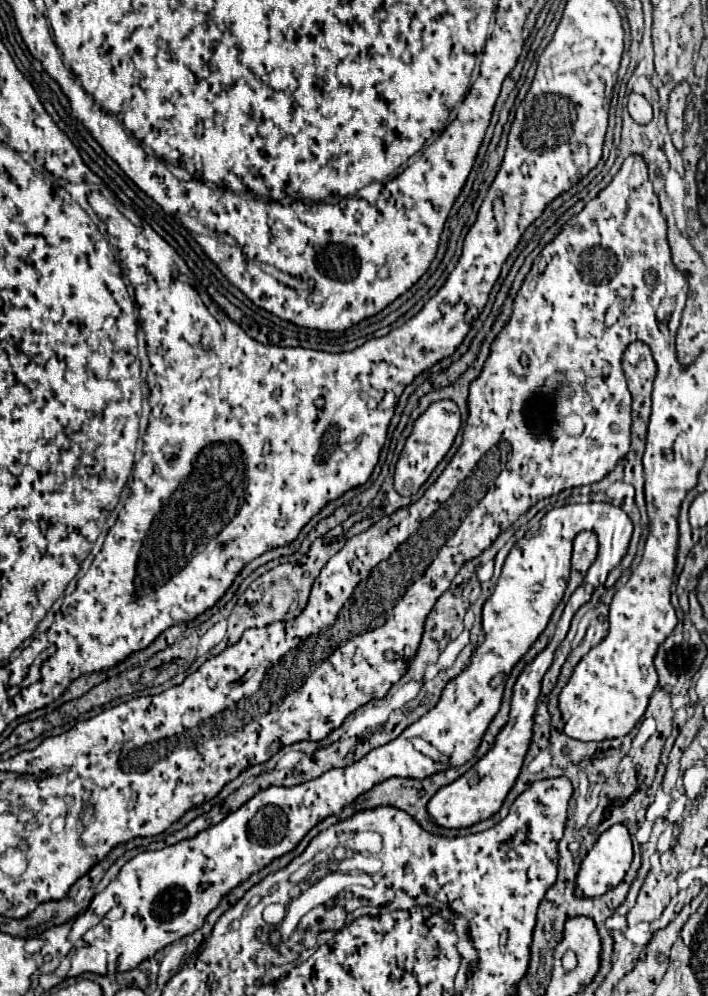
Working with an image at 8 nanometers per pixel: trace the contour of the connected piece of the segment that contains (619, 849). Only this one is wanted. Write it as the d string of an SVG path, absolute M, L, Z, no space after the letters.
M616 824L608 828L604 834L600 834L592 850L582 860L580 870L576 874L576 896L592 898L592 896L606 894L608 890L612 890L622 882L626 870L630 868L630 862L632 862L632 842L630 842L628 828L622 824Z

